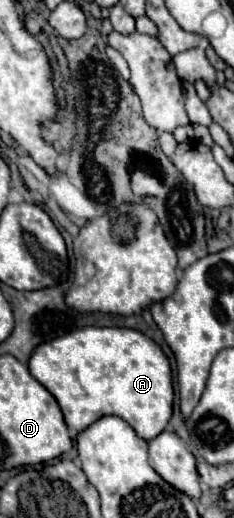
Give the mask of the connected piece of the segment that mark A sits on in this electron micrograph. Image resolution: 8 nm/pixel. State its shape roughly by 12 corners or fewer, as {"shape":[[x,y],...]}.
{"shape":[[131,328],[35,346],[29,372],[77,432],[123,418],[143,440],[173,412],[171,366]]}

